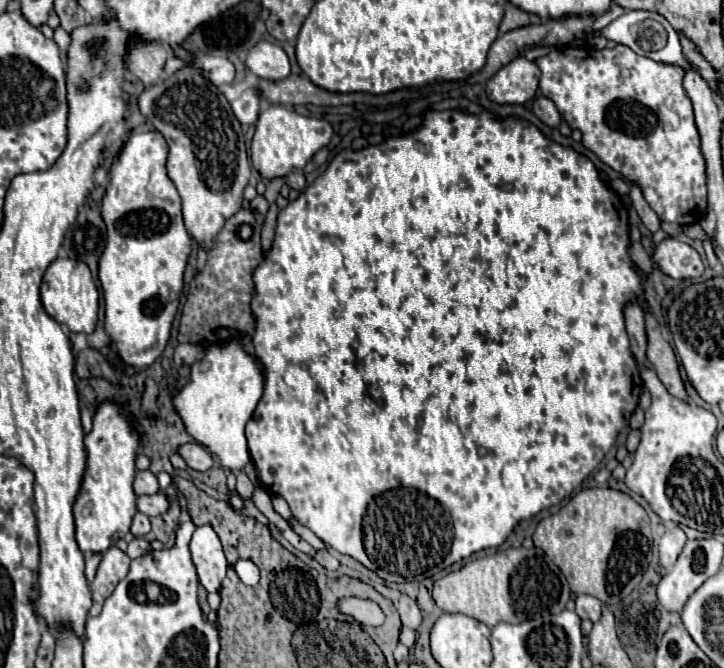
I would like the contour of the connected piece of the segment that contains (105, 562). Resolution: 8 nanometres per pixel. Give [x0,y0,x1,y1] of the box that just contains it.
[89,545,131,617]

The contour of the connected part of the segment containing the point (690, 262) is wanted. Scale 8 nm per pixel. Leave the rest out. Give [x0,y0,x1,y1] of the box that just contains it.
[651,237,703,279]

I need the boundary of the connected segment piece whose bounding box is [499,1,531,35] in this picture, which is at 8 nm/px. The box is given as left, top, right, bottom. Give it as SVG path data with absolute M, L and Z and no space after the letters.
M505 3L505 17L503 17L503 21L501 21L501 25L499 25L499 33L503 35L503 33L507 33L507 31L511 31L511 29L517 29L517 27L525 27L525 25L529 25L531 23L531 19L529 19L529 15L525 13L525 11L521 11L519 7L515 7L513 3Z

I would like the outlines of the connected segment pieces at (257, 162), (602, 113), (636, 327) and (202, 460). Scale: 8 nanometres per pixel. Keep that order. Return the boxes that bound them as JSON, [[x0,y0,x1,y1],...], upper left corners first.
[[251,107,333,179],[535,45,707,225],[623,303,647,365],[177,443,213,471]]

